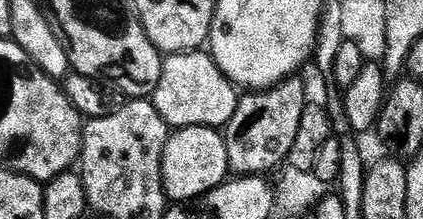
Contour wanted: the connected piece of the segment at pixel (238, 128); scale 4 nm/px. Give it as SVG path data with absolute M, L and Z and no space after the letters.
M288 77L274 87L255 89L240 98L225 128L229 165L236 176L262 176L263 171L282 168L301 125L301 113L309 102L307 87L299 77Z

